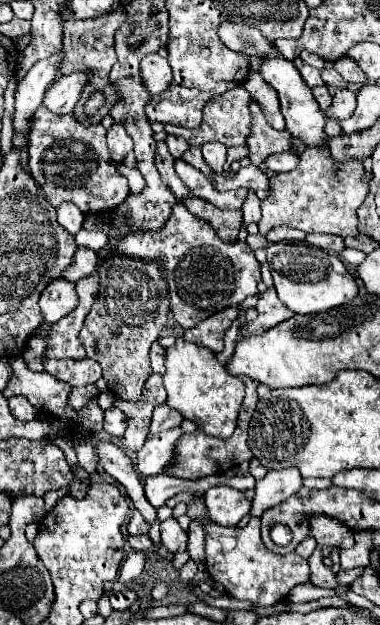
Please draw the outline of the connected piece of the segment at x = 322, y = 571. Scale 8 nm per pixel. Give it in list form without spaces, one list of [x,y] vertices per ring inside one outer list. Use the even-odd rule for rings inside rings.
[[[319,545],[315,547],[313,555],[309,557],[309,567],[311,567],[311,583],[313,585],[325,587],[325,589],[339,587],[337,575],[333,573],[333,569],[323,563],[323,553],[321,553],[321,547]]]

